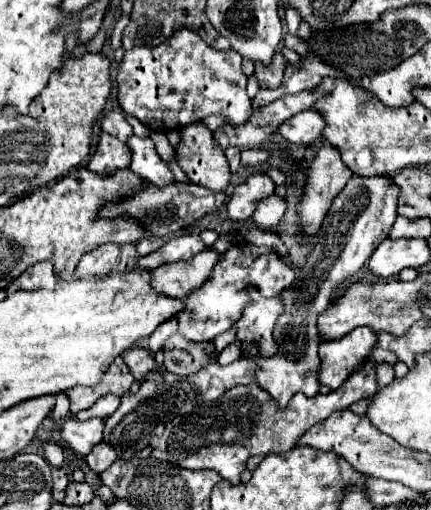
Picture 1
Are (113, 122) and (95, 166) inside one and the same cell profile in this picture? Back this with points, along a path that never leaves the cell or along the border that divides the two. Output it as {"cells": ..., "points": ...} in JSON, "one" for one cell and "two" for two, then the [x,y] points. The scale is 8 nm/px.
{"cells":"two","points":[[103,131],[107,132],[109,135],[115,136],[118,140],[120,140],[120,142],[127,143]]}

